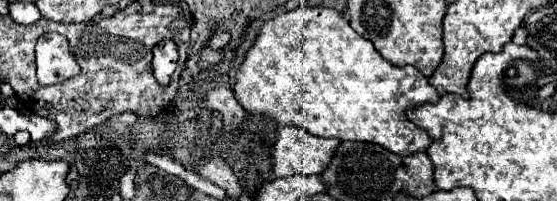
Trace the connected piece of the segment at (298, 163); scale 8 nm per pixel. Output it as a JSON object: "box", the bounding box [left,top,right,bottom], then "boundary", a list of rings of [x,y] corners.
{"box":[273,125,339,175],"boundary":[[[295,125],[277,127],[273,143],[273,175],[319,175],[329,165],[339,141],[315,137]]]}

